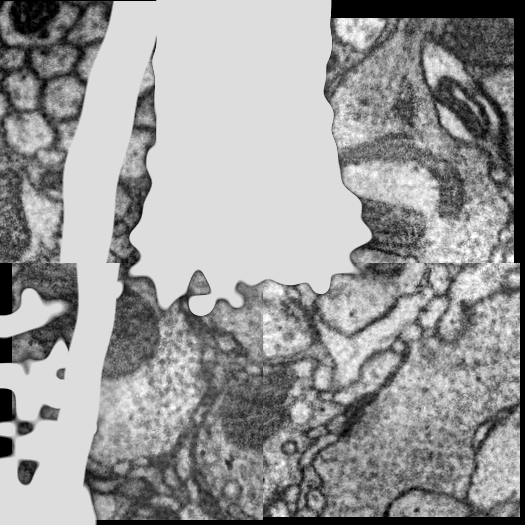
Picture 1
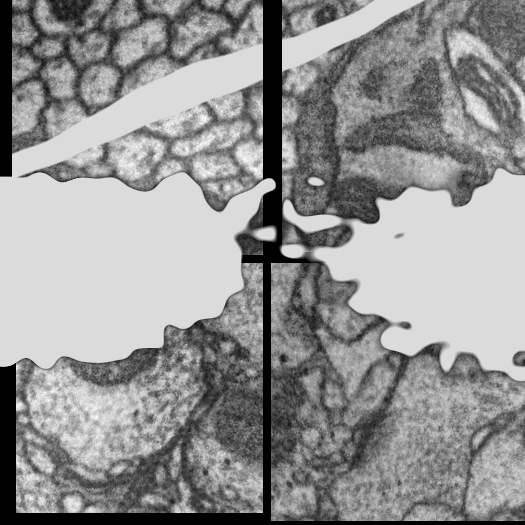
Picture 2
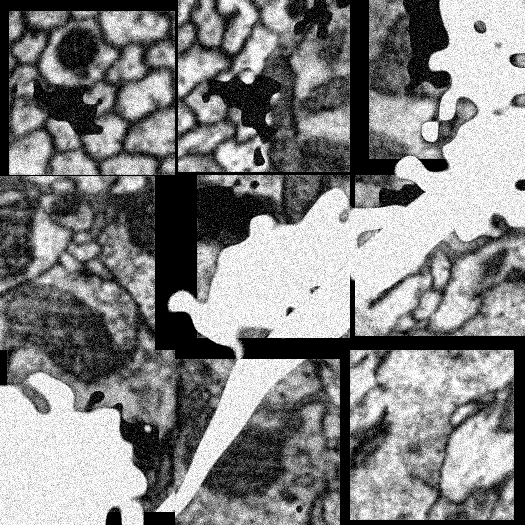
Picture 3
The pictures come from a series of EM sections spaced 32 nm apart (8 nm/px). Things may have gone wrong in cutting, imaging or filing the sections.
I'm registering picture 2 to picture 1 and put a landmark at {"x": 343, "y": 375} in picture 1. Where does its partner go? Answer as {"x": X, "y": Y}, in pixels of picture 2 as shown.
{"x": 346, "y": 392}

